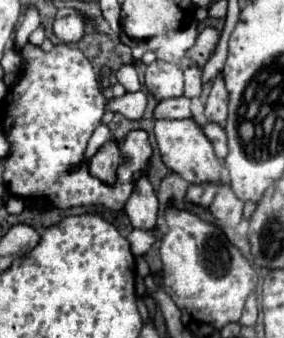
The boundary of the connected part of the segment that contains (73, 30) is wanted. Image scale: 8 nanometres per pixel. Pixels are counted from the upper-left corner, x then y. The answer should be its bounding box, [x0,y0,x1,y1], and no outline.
[54,16,84,44]

